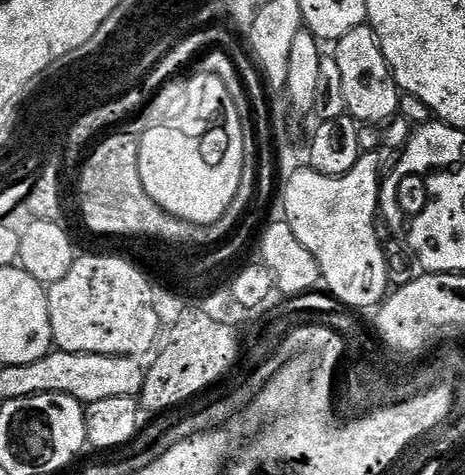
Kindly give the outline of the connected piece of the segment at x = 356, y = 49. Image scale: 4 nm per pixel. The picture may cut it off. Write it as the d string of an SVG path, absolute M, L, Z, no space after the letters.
M370 25L353 28L333 46L337 68L341 68L341 89L345 91L347 113L360 124L386 124L400 113L401 91L381 52L381 44Z

